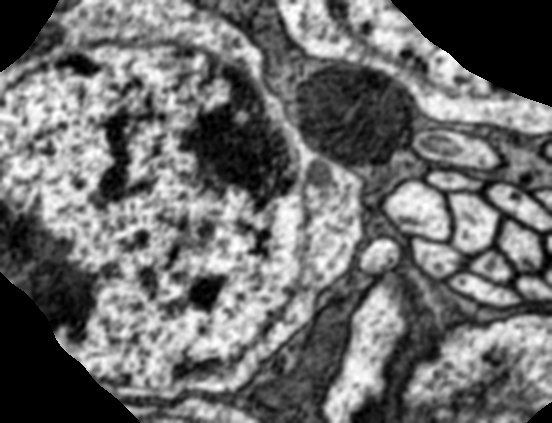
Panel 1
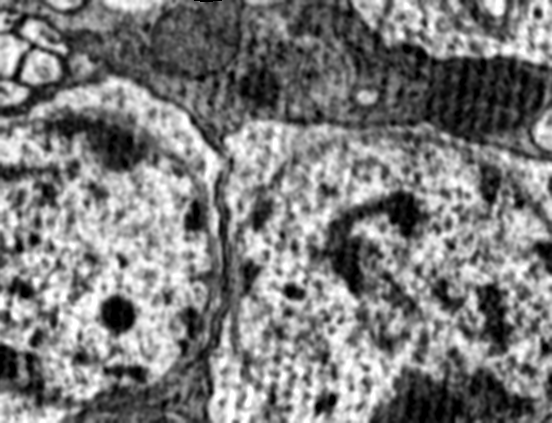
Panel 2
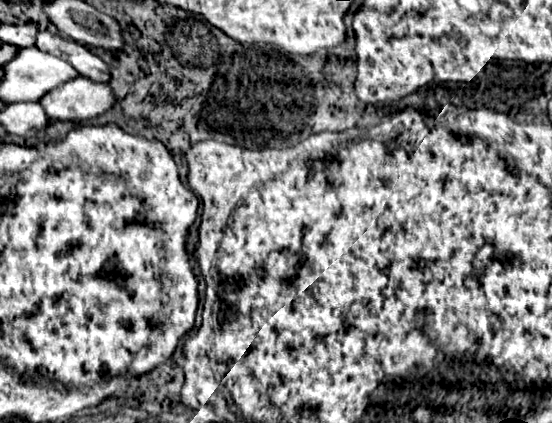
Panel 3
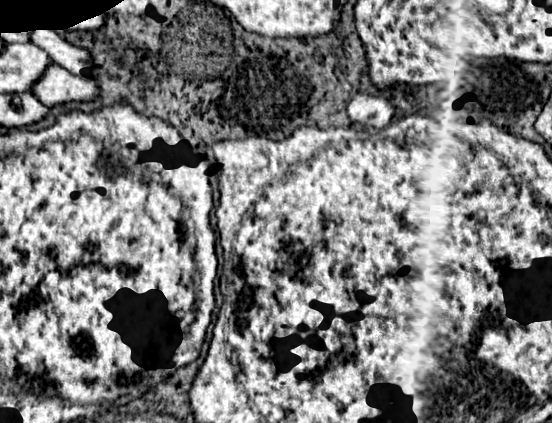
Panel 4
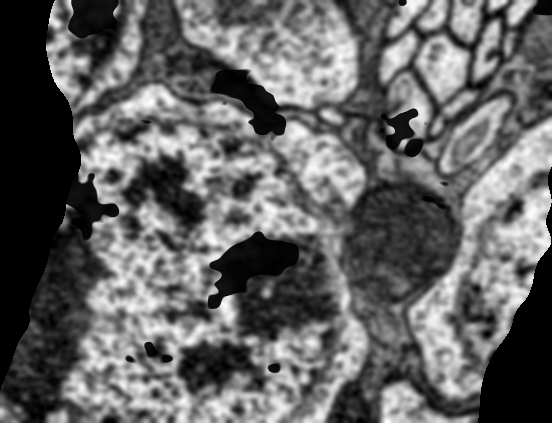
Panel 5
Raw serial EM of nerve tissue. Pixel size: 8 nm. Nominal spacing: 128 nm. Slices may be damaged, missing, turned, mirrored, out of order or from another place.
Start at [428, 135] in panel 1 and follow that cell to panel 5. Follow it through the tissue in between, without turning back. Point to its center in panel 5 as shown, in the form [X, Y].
[469, 139]

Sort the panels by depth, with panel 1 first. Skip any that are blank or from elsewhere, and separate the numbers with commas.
1, 5, 3, 4, 2

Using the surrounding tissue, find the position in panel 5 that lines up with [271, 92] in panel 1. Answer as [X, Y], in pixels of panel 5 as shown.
[343, 311]

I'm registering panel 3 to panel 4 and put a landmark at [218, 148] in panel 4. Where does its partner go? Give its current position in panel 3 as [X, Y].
[209, 151]

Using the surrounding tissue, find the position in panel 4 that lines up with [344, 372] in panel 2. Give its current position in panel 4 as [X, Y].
[343, 382]

